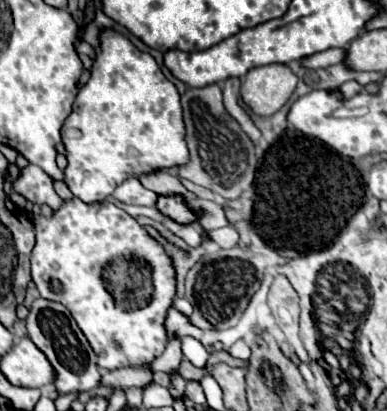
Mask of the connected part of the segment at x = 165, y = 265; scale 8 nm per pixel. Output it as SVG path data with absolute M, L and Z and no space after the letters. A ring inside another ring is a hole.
M73 198L49 218L33 216L33 224L37 234L31 256L33 282L45 300L61 302L73 314L97 354L97 364L107 370L151 364L167 346L163 320L175 298L175 270L163 248L147 236L145 228L139 226L135 218L111 202L87 204ZM117 258L149 264L153 280L149 304L135 310L117 306L115 298L107 292L103 272L111 260ZM49 278L57 278L63 284L63 292L51 292Z

